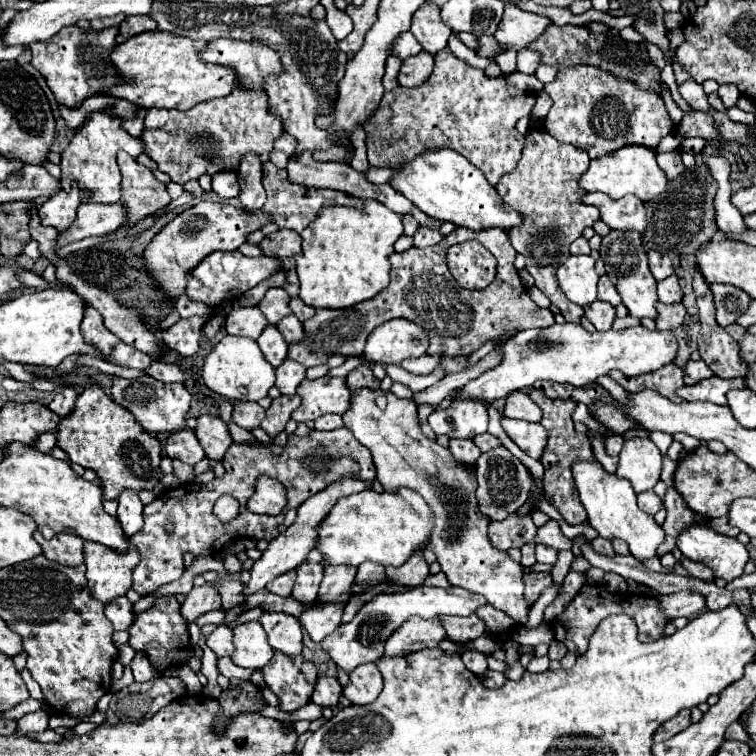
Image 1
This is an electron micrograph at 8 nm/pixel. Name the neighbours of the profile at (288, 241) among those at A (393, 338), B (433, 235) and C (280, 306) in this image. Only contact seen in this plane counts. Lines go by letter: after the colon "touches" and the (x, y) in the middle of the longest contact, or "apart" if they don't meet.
A: apart
B: apart
C: apart

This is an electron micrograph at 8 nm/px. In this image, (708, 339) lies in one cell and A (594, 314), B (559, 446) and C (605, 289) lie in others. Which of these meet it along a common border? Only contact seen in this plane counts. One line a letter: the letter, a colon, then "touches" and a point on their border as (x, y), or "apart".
A: apart
B: apart
C: apart

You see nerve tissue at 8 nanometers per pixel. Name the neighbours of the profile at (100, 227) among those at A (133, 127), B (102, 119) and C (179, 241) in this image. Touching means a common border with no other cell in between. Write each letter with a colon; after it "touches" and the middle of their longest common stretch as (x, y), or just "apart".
A: apart
B: touches (100, 202)
C: apart

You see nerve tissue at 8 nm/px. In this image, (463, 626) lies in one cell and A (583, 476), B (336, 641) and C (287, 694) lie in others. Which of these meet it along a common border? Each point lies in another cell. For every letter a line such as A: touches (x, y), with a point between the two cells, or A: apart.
A: apart
B: touches (456, 615)
C: apart

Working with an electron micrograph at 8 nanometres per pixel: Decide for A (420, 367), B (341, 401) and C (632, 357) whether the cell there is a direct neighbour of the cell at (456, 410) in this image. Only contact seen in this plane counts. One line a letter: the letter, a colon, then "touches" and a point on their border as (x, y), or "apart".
A: apart
B: apart
C: touches (471, 398)

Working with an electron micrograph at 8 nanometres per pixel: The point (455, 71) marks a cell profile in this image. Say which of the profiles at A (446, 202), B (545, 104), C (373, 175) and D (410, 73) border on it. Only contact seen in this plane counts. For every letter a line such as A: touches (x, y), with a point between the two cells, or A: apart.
A: touches (456, 152)
B: touches (533, 106)
C: touches (379, 166)
D: touches (425, 80)

